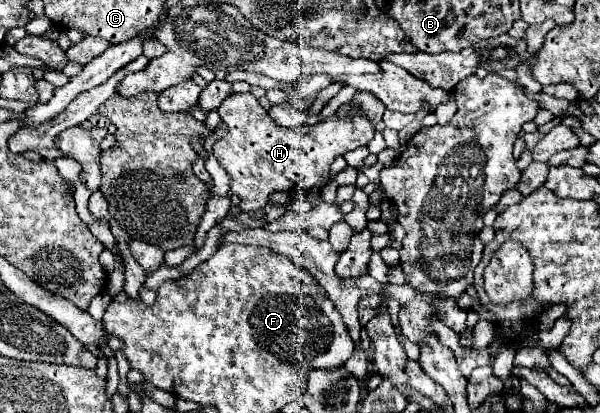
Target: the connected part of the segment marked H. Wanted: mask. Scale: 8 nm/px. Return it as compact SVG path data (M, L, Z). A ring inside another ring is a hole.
M231 93L217 109L229 131L213 145L213 155L231 177L231 195L239 197L239 209L245 213L257 211L269 203L273 191L293 187L311 189L329 177L329 167L337 155L345 155L361 145L367 145L375 133L375 123L361 109L351 107L349 115L331 115L329 119L287 129L277 125L253 93Z

